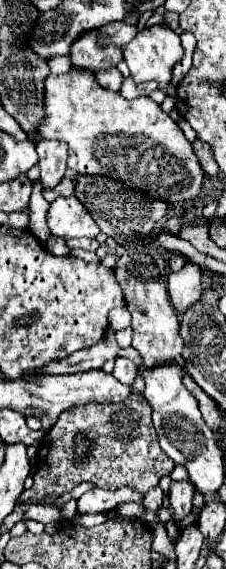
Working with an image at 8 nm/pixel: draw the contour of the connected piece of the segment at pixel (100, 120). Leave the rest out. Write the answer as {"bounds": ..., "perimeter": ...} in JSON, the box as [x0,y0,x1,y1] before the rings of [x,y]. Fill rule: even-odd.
{"bounds":[37,69,205,203],"perimeter":[[[73,69],[65,75],[47,77],[45,111],[47,117],[41,121],[37,135],[43,139],[57,139],[69,143],[67,165],[79,175],[107,175],[111,179],[135,187],[135,191],[141,191],[151,199],[159,199],[165,203],[191,201],[201,195],[205,171],[201,169],[199,159],[193,153],[193,145],[185,139],[179,125],[155,101],[151,101],[151,97],[139,97],[127,101],[119,93],[99,87],[91,71]]]}

